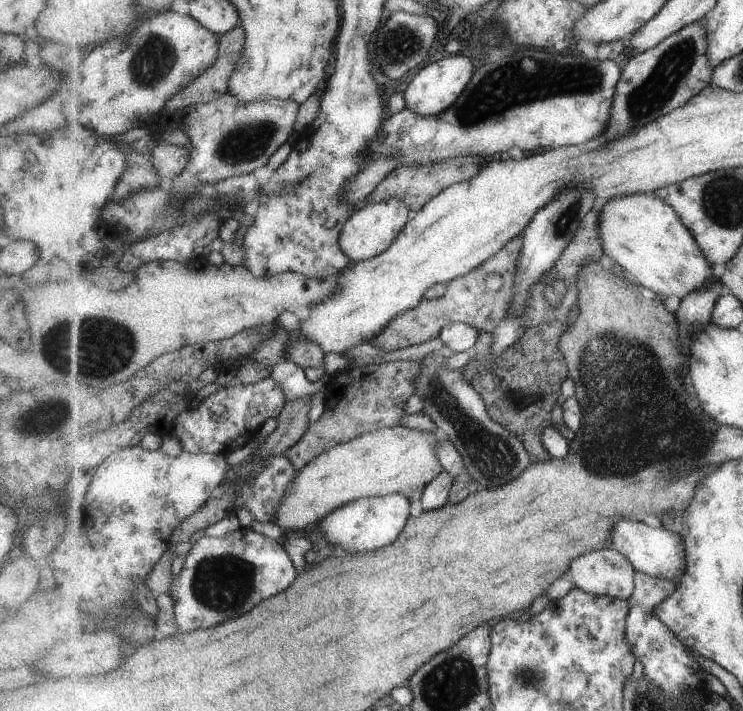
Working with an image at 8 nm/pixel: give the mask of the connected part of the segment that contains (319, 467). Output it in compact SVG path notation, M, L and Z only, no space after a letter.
M399 425L365 433L337 445L297 471L271 523L277 524L283 530L282 537L286 537L288 533L309 528L309 524L317 525L328 514L350 502L393 493L404 494L410 499L412 516L418 517L424 511L424 490L444 471L438 457L438 440L435 433Z

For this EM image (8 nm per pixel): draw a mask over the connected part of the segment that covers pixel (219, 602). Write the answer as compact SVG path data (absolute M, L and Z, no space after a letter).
M245 527L220 537L200 535L192 544L172 596L179 631L194 633L239 618L259 602L287 590L299 576L281 538L269 538Z

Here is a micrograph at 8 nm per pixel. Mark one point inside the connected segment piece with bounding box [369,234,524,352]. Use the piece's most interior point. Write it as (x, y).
(483, 298)

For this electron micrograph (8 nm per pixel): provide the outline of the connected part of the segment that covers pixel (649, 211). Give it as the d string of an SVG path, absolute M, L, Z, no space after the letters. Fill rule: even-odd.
M635 193L599 204L598 233L604 254L635 277L649 293L677 296L683 300L690 292L717 281L702 247L690 227L668 202L654 193Z

